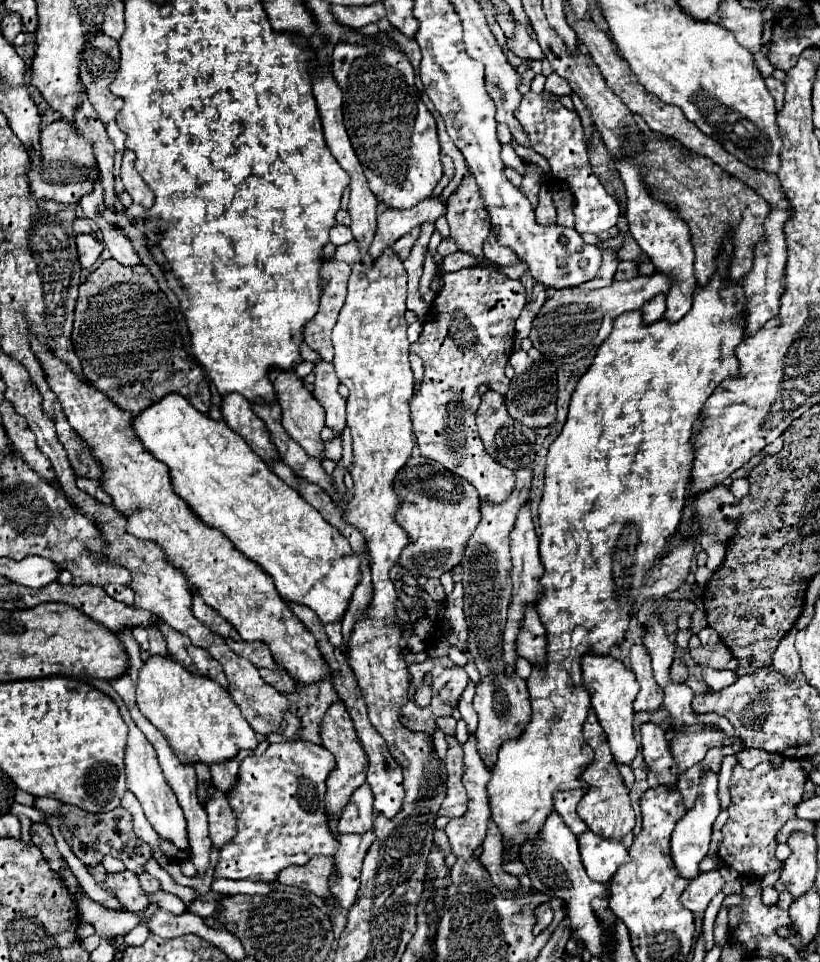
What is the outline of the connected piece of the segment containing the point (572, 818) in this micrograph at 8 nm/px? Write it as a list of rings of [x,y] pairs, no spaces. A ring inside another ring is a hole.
[[[569,789],[569,791],[559,791],[553,797],[553,807],[555,811],[563,817],[563,821],[567,823],[567,827],[579,835],[583,831],[587,831],[587,825],[577,817],[577,803],[581,801],[581,797],[585,795],[585,789]]]

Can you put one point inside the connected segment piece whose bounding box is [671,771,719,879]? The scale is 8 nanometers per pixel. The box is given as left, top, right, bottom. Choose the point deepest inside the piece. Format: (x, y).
(690, 842)

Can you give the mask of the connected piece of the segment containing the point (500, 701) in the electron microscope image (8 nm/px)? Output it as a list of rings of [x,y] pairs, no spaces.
[[[529,467],[515,471],[515,489],[511,497],[499,505],[491,501],[481,501],[481,521],[475,533],[467,539],[463,551],[463,589],[465,589],[465,617],[469,623],[469,653],[475,657],[475,665],[483,677],[477,685],[477,693],[473,699],[475,711],[479,715],[477,749],[487,765],[493,769],[497,761],[497,751],[503,741],[515,739],[525,729],[531,719],[531,699],[527,693],[527,685],[523,679],[509,677],[505,673],[503,663],[503,629],[507,623],[507,609],[511,603],[511,555],[509,555],[509,533],[515,527],[515,517],[519,509],[529,501],[533,471]]]

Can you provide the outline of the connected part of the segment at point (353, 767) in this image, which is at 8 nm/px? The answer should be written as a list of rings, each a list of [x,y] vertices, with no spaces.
[[[335,701],[329,707],[325,719],[321,721],[321,741],[335,755],[335,761],[337,761],[335,769],[331,771],[331,775],[327,779],[327,813],[331,817],[335,817],[335,815],[341,815],[351,793],[357,787],[361,787],[365,783],[365,777],[367,777],[367,755],[365,755],[365,751],[357,739],[353,721],[351,721],[351,717],[349,717],[349,713],[341,701]]]

